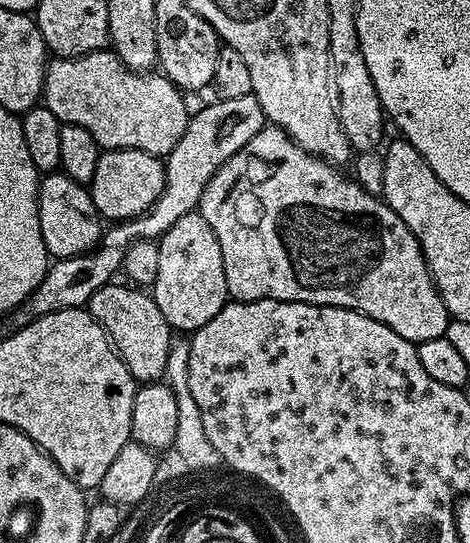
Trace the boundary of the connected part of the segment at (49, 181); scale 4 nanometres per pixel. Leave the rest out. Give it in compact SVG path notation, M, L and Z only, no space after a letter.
M61 172L47 173L39 181L38 215L46 251L54 260L89 254L98 245L104 233L104 219L99 214L89 189Z

